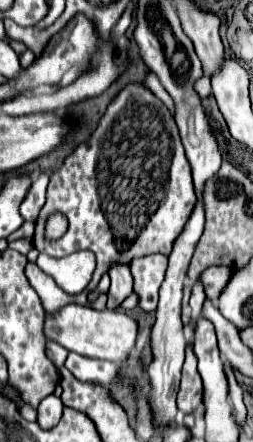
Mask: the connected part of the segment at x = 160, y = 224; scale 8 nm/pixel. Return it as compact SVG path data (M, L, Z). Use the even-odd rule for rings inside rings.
M143 83L125 85L113 101L107 105L91 137L81 143L51 175L47 189L47 203L43 205L35 223L35 249L49 257L61 259L79 249L91 249L97 257L97 269L85 291L67 295L55 283L49 283L47 275L37 265L27 265L25 275L31 287L41 297L41 305L47 313L61 309L61 305L77 303L91 309L105 309L107 295L101 293L95 301L89 301L89 293L97 289L103 273L115 263L129 265L135 257L163 253L169 255L175 239L181 235L189 221L197 195L191 179L191 165L185 157L185 149L179 137L179 129L171 111L151 93ZM99 189L111 191L111 205L115 205L117 235L101 209ZM51 213L67 217L67 233L61 239L49 241L45 237L45 219Z

